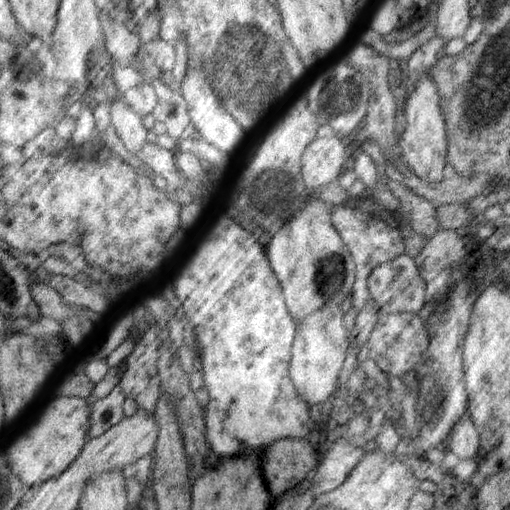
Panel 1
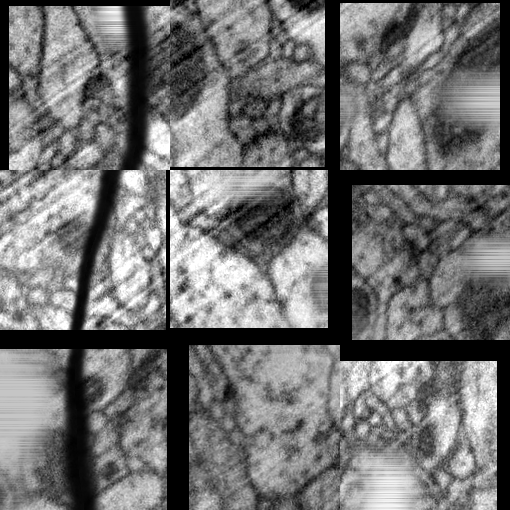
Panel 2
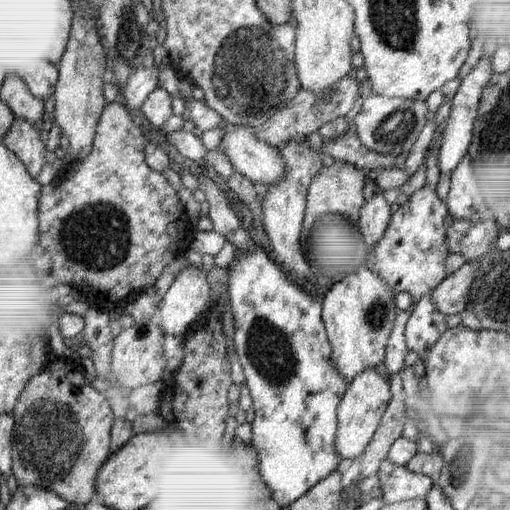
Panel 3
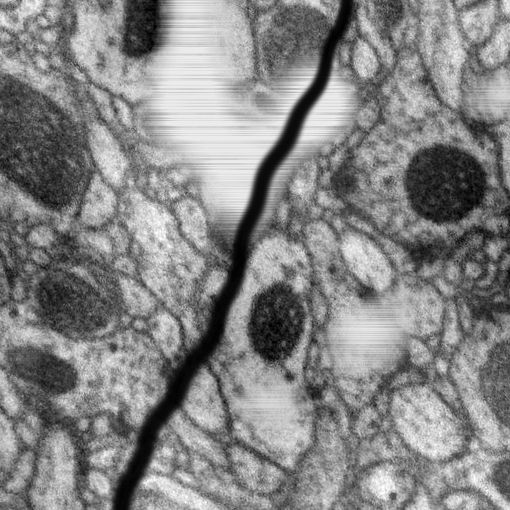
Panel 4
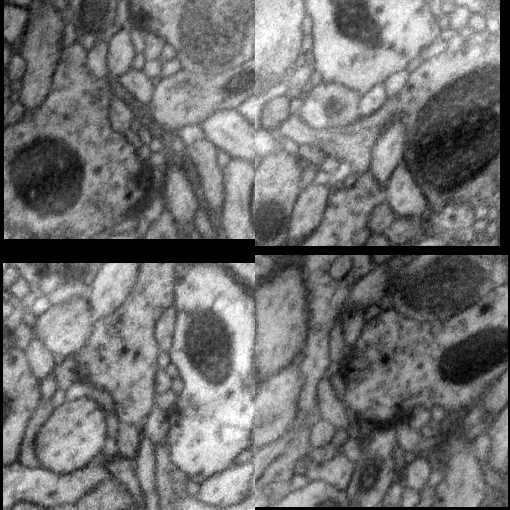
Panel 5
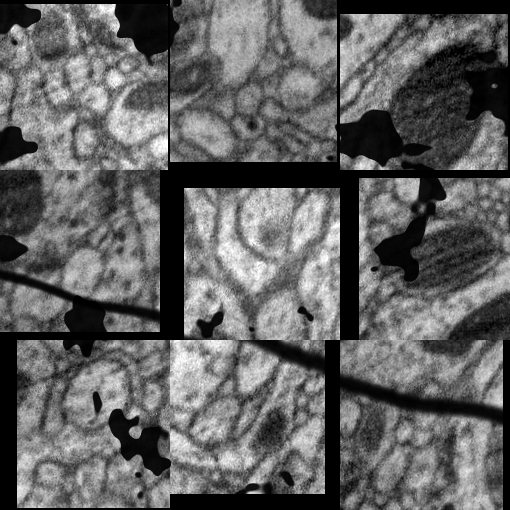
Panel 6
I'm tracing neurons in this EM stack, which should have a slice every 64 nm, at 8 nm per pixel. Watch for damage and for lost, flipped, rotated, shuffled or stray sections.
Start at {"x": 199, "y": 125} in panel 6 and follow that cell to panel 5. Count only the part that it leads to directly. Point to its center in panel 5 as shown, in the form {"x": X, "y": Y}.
{"x": 229, "y": 130}

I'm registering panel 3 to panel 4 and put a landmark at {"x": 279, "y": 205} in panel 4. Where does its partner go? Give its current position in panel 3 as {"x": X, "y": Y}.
{"x": 252, "y": 246}

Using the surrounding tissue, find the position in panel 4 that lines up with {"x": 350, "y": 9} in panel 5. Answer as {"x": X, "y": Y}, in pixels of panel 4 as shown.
{"x": 150, "y": 27}

